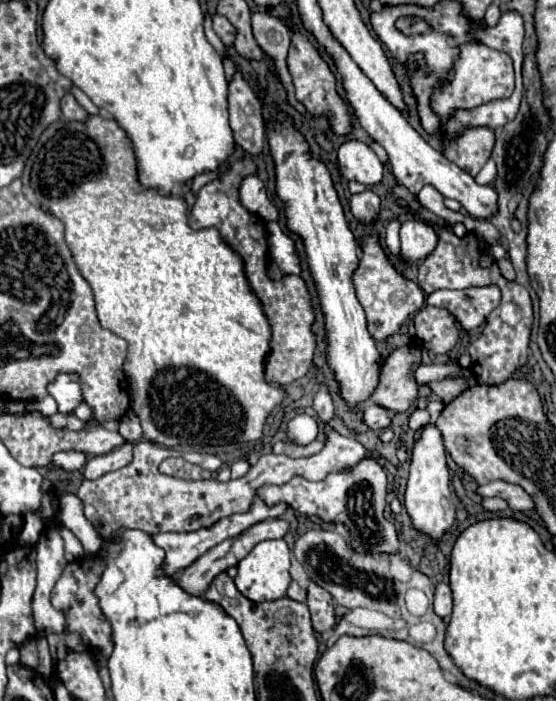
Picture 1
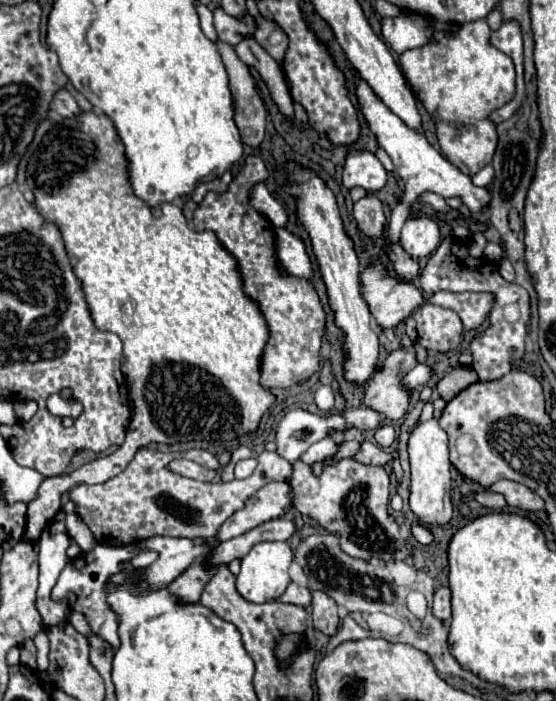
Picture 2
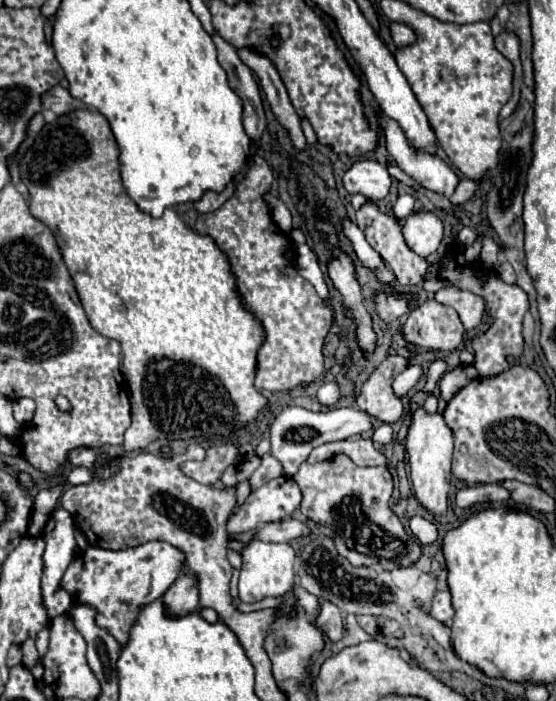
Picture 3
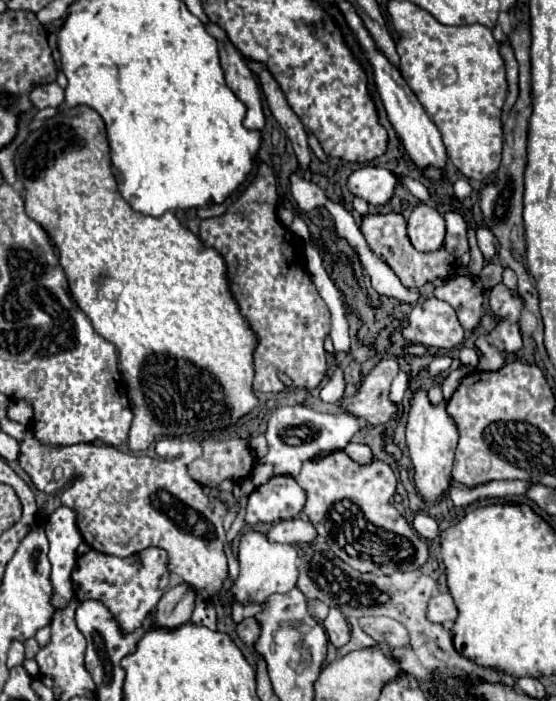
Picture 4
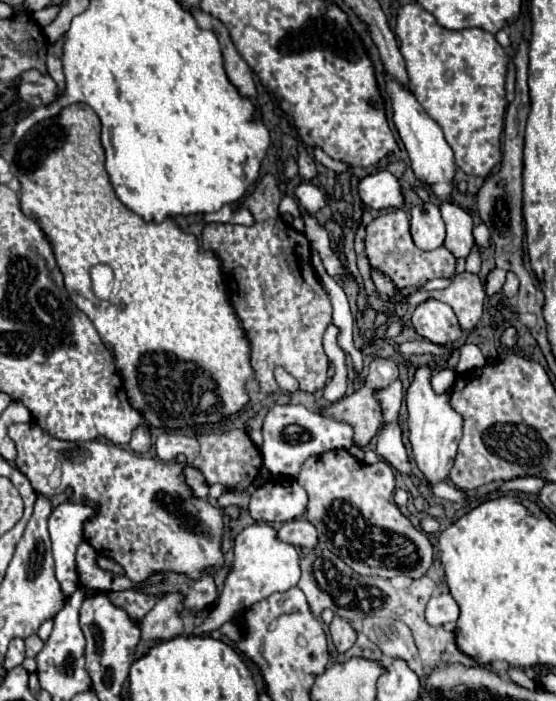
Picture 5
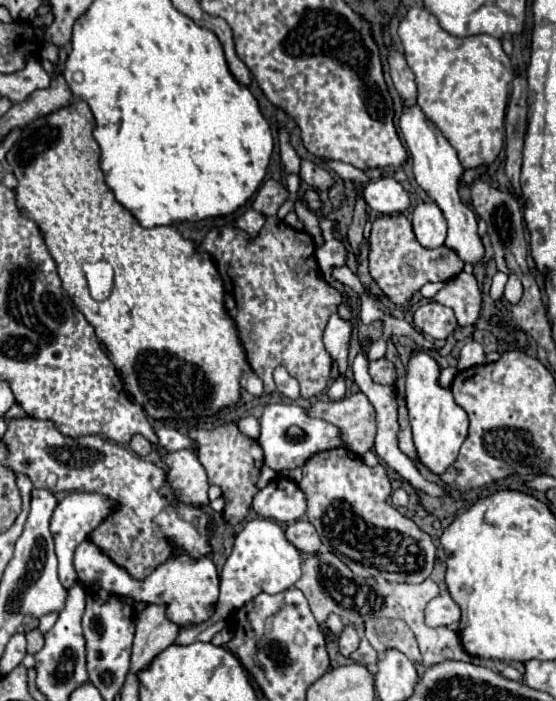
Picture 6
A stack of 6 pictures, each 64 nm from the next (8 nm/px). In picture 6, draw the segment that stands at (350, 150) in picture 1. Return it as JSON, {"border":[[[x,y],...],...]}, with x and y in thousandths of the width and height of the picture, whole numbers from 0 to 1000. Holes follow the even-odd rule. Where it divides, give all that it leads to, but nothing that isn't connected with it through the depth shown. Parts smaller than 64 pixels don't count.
{"border":[[[683,251],[655,265],[658,291],[683,305],[719,305],[737,294],[737,282],[719,260],[705,251]]]}

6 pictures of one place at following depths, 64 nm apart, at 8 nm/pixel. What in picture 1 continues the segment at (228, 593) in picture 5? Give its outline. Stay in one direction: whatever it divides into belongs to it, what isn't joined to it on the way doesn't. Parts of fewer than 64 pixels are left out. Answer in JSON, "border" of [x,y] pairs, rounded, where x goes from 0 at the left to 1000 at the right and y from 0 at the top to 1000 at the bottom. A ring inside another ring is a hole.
{"border":[[[475,770],[453,782],[453,787],[428,802],[428,819],[421,825],[424,839],[453,859],[478,859],[478,856],[500,856],[514,850],[514,842],[522,836],[522,782],[511,770]]]}

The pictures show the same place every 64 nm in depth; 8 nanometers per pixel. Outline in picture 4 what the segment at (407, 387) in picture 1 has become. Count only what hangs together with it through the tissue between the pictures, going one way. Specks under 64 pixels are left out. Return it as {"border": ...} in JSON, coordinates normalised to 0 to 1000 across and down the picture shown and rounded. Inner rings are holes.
{"border":[[[687,511],[669,528],[665,534],[655,539],[655,545],[647,548],[644,559],[633,565],[633,568],[622,568],[615,573],[615,582],[633,588],[637,593],[647,593],[655,596],[662,605],[694,605],[701,602],[705,596],[716,593],[716,576],[701,573],[698,562],[701,562],[701,545],[709,542],[709,536],[719,531],[719,519],[712,511]]]}

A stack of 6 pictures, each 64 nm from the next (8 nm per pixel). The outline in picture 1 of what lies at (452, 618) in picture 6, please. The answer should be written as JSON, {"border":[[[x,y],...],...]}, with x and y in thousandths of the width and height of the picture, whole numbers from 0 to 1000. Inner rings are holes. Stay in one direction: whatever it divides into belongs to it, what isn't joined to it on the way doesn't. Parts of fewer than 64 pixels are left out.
{"border":[[[791,830],[784,836],[784,845],[781,845],[781,873],[791,882],[809,879],[809,873],[813,873],[813,842],[809,842],[809,836],[802,830]]]}

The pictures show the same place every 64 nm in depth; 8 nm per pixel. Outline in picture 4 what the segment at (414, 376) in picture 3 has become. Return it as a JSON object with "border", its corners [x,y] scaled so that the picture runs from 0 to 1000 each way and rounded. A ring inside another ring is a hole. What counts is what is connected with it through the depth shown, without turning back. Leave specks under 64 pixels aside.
{"border":[[[719,531],[719,534],[709,539],[709,545],[705,545],[701,571],[712,573],[712,576],[719,576],[719,573],[723,573],[723,565],[727,565],[727,559],[730,559],[730,553],[734,553],[734,548],[737,548],[737,534],[734,534],[734,531]]]}

